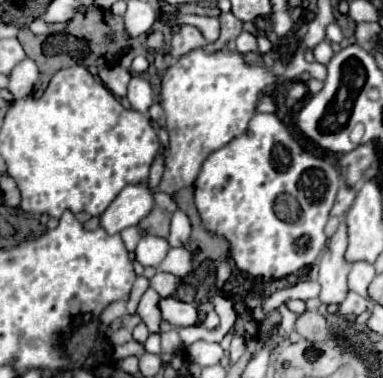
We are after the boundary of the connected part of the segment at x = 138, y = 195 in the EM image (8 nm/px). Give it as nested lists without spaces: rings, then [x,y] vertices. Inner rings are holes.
[[[149,183],[127,185],[115,201],[101,215],[101,227],[107,233],[121,233],[127,227],[139,225],[151,209],[155,207],[155,189],[149,189]]]

